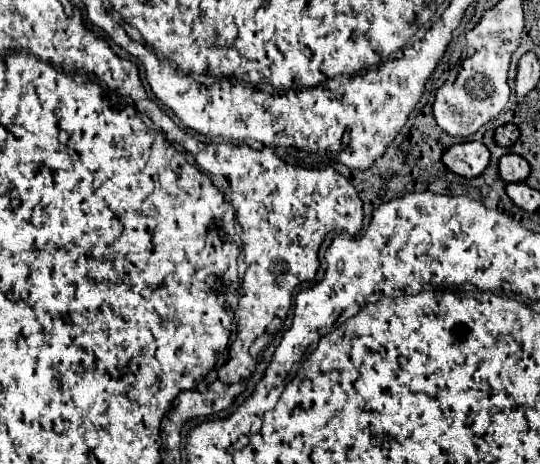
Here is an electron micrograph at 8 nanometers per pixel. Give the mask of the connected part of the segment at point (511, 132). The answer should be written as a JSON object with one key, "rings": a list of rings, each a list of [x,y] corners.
{"rings":[[[512,123],[502,125],[502,127],[498,127],[498,129],[494,131],[494,141],[496,141],[496,145],[500,145],[500,147],[512,147],[518,137],[520,137],[520,131],[518,131],[518,127],[512,125]]]}

